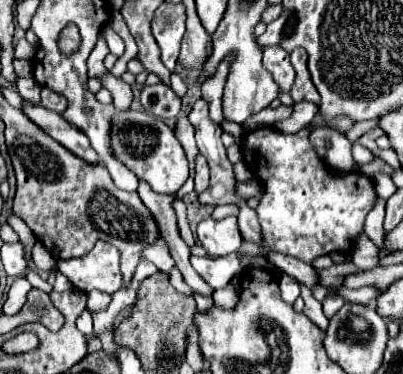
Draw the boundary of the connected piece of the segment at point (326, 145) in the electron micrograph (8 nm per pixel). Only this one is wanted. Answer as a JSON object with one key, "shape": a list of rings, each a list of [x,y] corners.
{"shape":[[[313,128],[311,138],[323,140],[323,148],[319,148],[315,152],[331,168],[337,168],[341,172],[349,172],[355,166],[355,160],[351,154],[351,142],[345,134],[337,132],[333,128]]]}

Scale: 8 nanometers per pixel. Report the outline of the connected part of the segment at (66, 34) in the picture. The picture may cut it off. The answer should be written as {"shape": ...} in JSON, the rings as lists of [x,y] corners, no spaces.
{"shape":[[[69,24],[69,26],[61,32],[57,44],[59,44],[61,54],[65,54],[65,56],[77,52],[77,50],[79,50],[79,44],[81,44],[81,36],[79,36],[77,26],[75,26],[75,24]]]}

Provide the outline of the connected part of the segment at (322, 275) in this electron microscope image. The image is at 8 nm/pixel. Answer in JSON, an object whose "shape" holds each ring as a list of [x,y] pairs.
{"shape":[[[349,262],[349,266],[331,266],[327,270],[317,270],[315,268],[315,272],[317,272],[319,280],[321,280],[319,282],[321,286],[341,286],[343,276],[349,274],[349,272],[359,272],[359,268]]]}

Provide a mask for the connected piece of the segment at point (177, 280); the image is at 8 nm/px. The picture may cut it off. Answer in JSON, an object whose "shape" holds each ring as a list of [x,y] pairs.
{"shape":[[[174,267],[171,272],[169,273],[169,280],[171,285],[181,293],[185,294],[186,296],[192,297],[194,290],[189,287],[183,280],[183,277],[177,267]]]}

